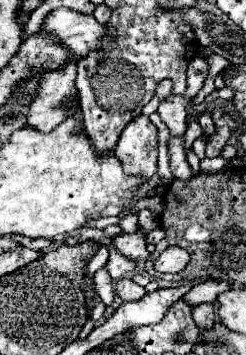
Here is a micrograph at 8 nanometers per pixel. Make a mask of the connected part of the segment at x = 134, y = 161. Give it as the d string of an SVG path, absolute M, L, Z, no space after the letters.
M140 114L128 122L116 144L116 156L124 164L124 172L130 176L140 174L144 182L148 182L156 174L158 128L148 116Z

